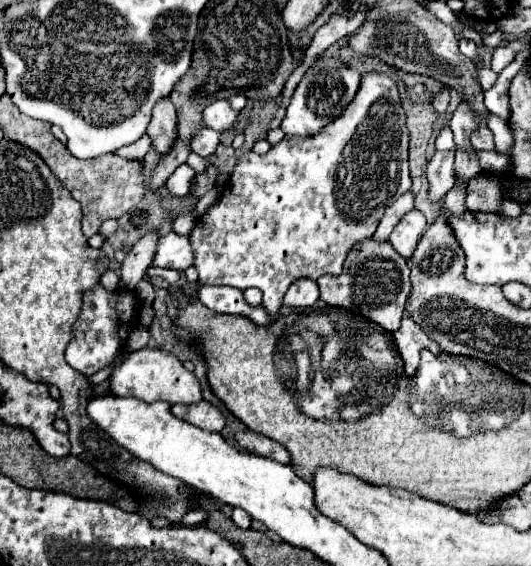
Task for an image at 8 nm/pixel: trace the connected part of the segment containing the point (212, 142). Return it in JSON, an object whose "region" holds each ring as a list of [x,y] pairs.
{"region":[[[220,133],[196,135],[196,145],[192,145],[192,151],[194,151],[194,153],[200,153],[202,157],[208,157],[210,153],[216,151],[218,145],[220,145]]]}

